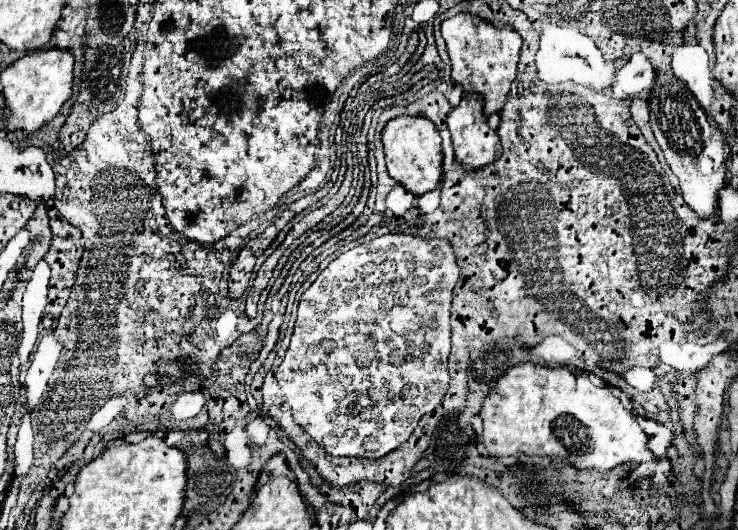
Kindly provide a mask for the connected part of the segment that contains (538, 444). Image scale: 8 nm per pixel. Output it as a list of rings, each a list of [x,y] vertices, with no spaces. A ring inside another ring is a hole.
[[[532,362],[512,366],[486,396],[482,412],[484,432],[482,444],[490,456],[548,456],[562,458],[572,468],[594,468],[598,472],[612,470],[616,466],[636,468],[640,464],[656,464],[660,458],[648,448],[648,436],[638,426],[636,418],[622,406],[608,386],[594,386],[588,376],[574,374],[568,368],[546,368]]]

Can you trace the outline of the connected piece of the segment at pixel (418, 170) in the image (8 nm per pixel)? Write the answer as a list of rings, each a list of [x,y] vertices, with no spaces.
[[[396,116],[382,130],[386,168],[390,178],[414,196],[434,190],[442,180],[442,138],[430,120],[416,116]]]

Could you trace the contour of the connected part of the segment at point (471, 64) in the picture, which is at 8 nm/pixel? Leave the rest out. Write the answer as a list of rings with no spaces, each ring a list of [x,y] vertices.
[[[456,14],[442,20],[442,36],[446,40],[452,62],[452,80],[462,84],[464,92],[478,92],[484,96],[486,116],[500,112],[508,98],[510,84],[516,78],[516,66],[522,46],[520,34],[510,24],[494,26],[492,22],[476,14]]]

